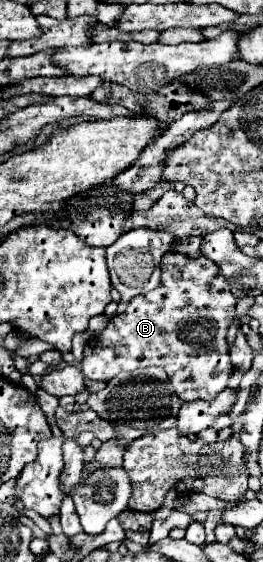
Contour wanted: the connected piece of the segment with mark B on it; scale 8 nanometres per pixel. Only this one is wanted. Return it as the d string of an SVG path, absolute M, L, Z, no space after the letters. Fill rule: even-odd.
M169 250L161 258L161 282L155 290L141 294L129 300L127 310L117 314L109 320L107 328L87 342L85 354L81 360L81 370L89 380L111 380L119 372L133 372L137 368L147 366L161 366L175 392L181 400L213 400L227 384L233 364L229 360L229 346L227 346L227 330L235 318L235 296L229 290L221 268L209 260L207 256L189 258L175 250ZM217 352L219 356L193 356L193 354L209 354Z

